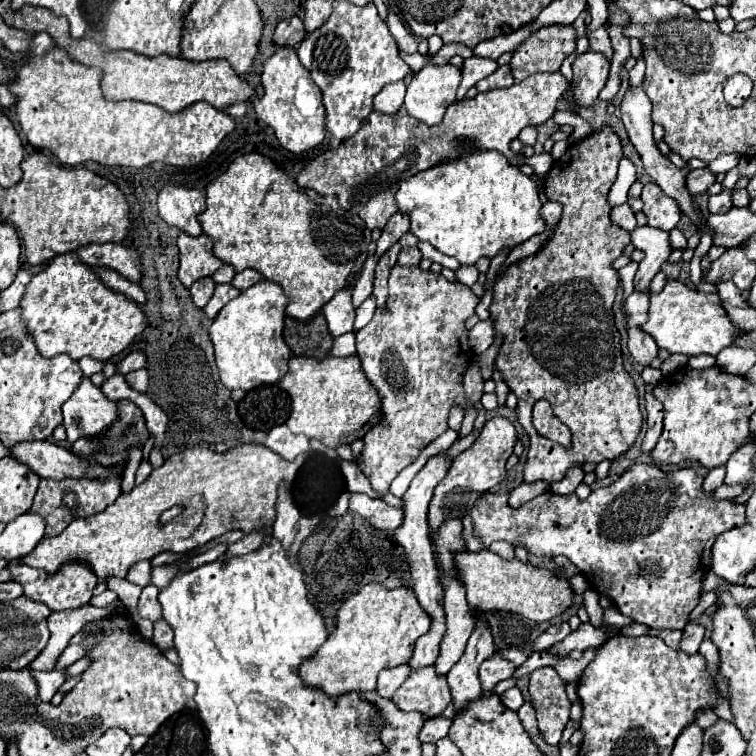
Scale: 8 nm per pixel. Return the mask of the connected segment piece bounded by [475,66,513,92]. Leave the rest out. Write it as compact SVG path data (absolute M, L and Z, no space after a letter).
M499 66L491 76L487 76L485 80L481 80L475 88L479 92L489 92L495 88L509 88L513 84L513 76L511 76L511 68L509 66Z

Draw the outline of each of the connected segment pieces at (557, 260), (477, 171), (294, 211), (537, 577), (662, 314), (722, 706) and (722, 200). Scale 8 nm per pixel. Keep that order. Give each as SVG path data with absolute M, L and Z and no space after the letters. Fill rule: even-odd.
M601 128L597 130L595 134L587 136L585 140L569 146L569 150L553 164L553 168L549 170L549 174L545 176L545 194L549 200L557 200L563 204L563 214L561 214L561 220L557 224L557 232L553 236L553 240L535 256L529 256L513 266L509 266L505 270L505 274L501 274L495 282L495 288L493 288L493 302L491 302L491 316L495 318L495 330L501 332L505 336L503 340L503 346L495 358L495 366L501 370L503 374L503 380L507 382L507 386L511 388L511 392L517 396L517 418L519 418L519 424L525 428L525 432L529 434L529 440L531 440L531 446L529 446L529 452L527 452L527 462L525 462L525 468L523 468L523 482L531 484L531 482L559 482L565 478L567 470L573 468L573 466L581 466L581 464L599 464L603 460L617 460L621 454L625 454L637 440L639 432L641 432L641 410L639 410L639 398L637 398L637 390L633 386L633 380L631 376L623 370L623 362L621 362L621 334L619 330L615 328L615 318L613 318L613 300L615 300L615 292L617 292L617 286L619 286L619 276L617 272L611 268L611 262L621 256L625 244L629 244L629 232L621 230L619 226L611 224L609 220L609 212L611 212L611 206L607 202L607 194L609 194L609 188L611 184L615 182L617 178L617 166L619 166L619 160L621 160L623 152L621 152L621 142L617 138L617 134L611 130L611 128ZM545 398L547 402L551 402L551 408L553 408L553 414L563 422L567 424L567 428L571 430L571 446L565 448L565 446L559 446L557 442L551 442L543 436L537 434L533 422L531 422L531 410L533 410L533 404L537 400Z
M495 152L463 154L453 162L419 172L401 182L395 200L399 204L399 210L411 216L411 234L415 234L419 240L429 242L441 254L453 256L467 266L477 264L477 260L483 256L491 260L501 250L513 250L517 244L523 244L529 238L545 232L537 184L529 176L521 174L517 166L511 166L507 158L503 158L503 154Z
M257 152L235 158L229 168L207 186L207 210L199 214L199 222L203 232L213 240L213 254L219 260L233 264L237 272L253 268L267 280L279 284L291 300L287 314L301 322L313 318L335 292L349 284L351 276L363 266L371 244L371 230L357 214L341 210L335 196L319 196L315 190L299 188L293 178Z
M491 550L459 552L455 560L459 576L467 588L467 602L471 610L505 610L535 622L549 622L555 616L561 616L575 600L571 584L549 568L535 568L529 562L521 562L517 558L503 560Z
M671 280L659 294L651 294L649 320L643 330L653 336L659 348L669 352L697 356L697 354L719 354L725 346L731 346L741 330L727 318L727 312L717 294L705 294L687 288L683 282Z
M720 694L718 696L718 704L714 709L714 712L718 717L726 721L734 722L734 718L730 710L729 701L726 698L723 698Z
M723 190L721 194L715 194L709 198L709 212L719 214L719 212L729 212L731 210L731 192Z

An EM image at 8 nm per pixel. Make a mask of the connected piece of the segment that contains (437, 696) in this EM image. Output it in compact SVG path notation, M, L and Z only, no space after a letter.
M433 666L413 670L411 676L391 698L403 712L419 712L427 720L441 716L451 702L451 690L445 676L437 676Z

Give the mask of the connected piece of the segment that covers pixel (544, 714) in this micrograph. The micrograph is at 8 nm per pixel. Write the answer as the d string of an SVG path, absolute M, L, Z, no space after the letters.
M543 666L531 674L529 696L537 712L539 732L543 740L551 746L557 746L561 732L569 722L571 708L571 700L565 694L565 682L551 666Z

